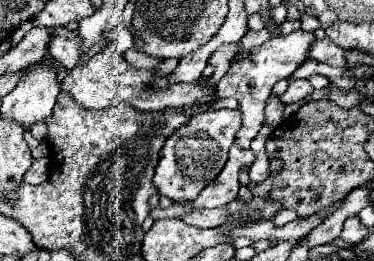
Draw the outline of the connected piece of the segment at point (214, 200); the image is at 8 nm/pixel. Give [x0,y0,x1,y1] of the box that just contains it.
[176,145,254,207]

